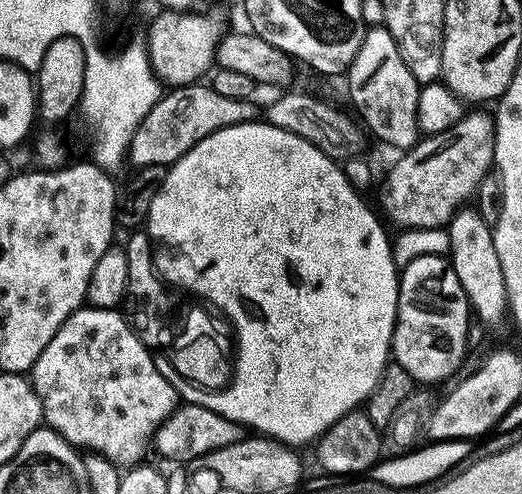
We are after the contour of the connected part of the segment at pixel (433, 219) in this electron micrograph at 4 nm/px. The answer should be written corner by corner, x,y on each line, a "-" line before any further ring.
468,111
448,132
423,136
412,148
406,149
403,156
387,172
383,180
383,193
379,204
383,207
382,215
388,221
400,224
400,229
408,228
443,228
450,224
451,217
464,207
467,199
474,197
479,184
492,171
495,162
495,122
483,112

